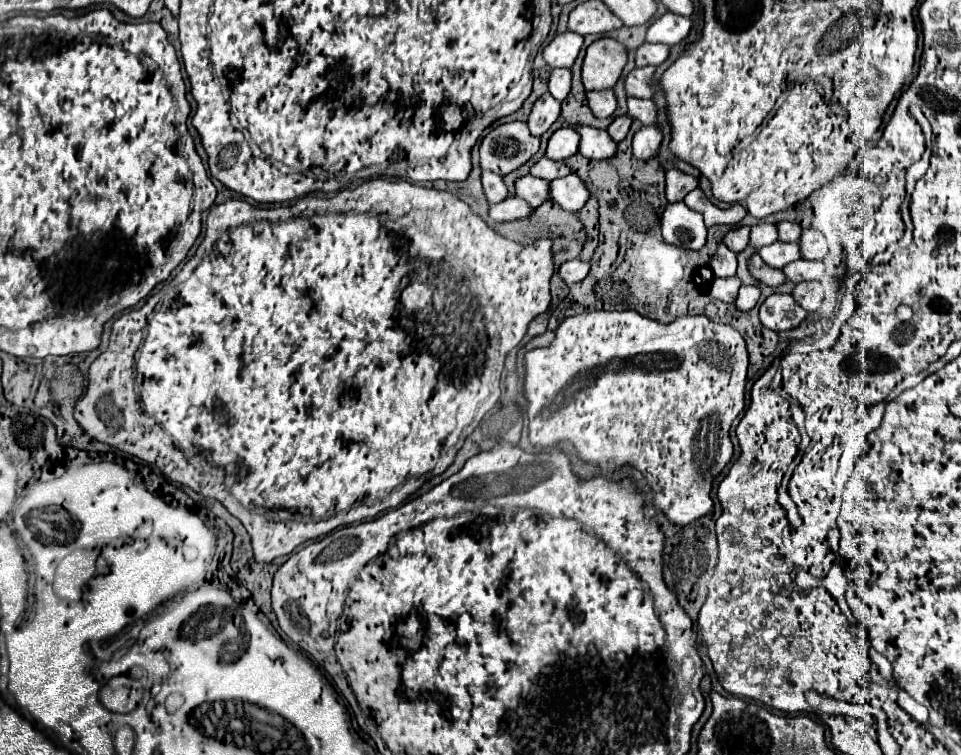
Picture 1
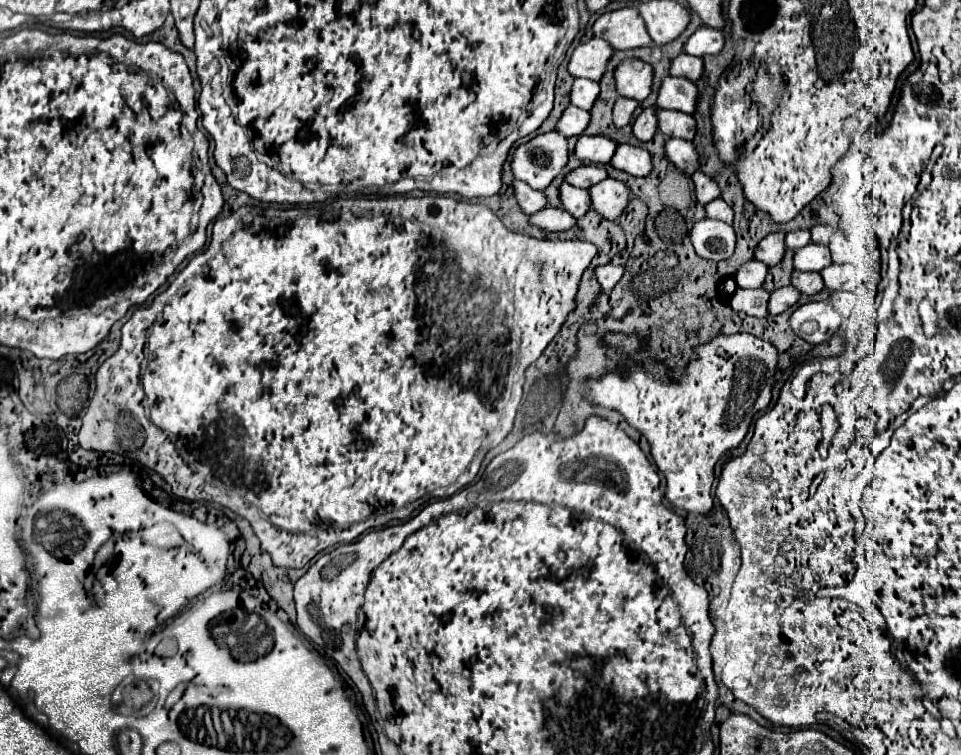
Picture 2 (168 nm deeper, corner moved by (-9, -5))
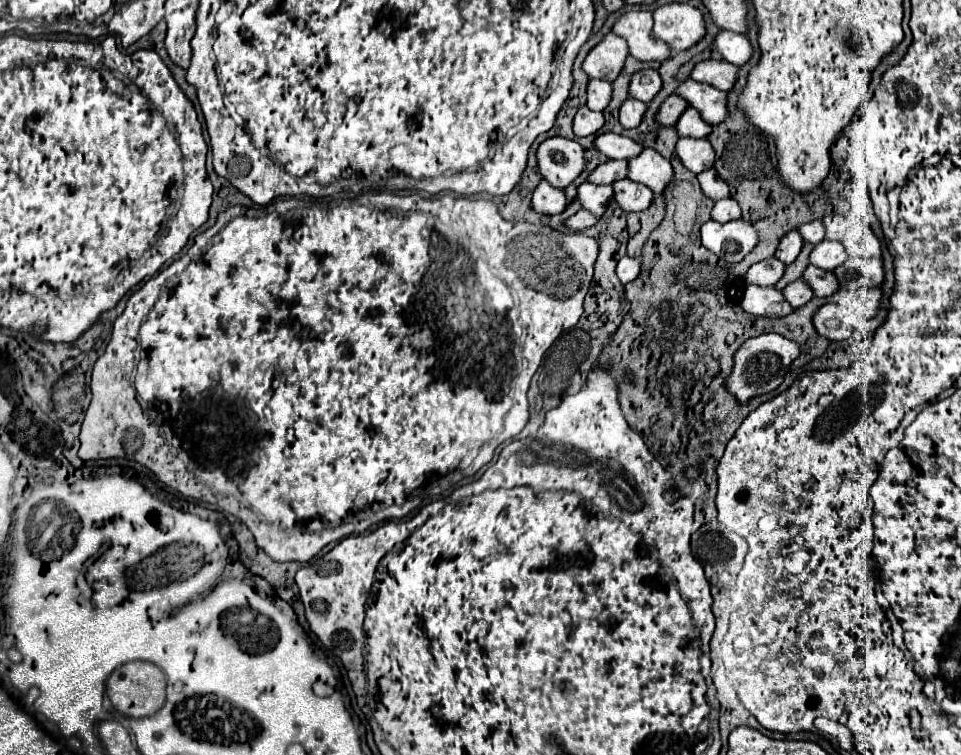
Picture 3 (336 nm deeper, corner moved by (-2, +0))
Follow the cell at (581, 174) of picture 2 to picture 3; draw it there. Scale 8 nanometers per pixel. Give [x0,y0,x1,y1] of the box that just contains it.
[590,161,628,185]

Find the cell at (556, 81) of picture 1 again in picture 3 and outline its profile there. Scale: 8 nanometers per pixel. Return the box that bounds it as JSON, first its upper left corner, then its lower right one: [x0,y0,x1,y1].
[588,79,612,111]

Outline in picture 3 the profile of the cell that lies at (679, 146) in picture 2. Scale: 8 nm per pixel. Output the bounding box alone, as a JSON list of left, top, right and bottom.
[676,137,714,175]

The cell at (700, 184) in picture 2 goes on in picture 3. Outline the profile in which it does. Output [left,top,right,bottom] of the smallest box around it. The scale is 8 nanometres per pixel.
[698,169,730,201]

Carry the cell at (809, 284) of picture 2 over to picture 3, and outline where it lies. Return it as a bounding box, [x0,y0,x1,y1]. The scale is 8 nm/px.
[804,265,838,297]

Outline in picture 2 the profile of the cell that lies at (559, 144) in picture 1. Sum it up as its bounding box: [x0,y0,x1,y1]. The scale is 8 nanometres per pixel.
[573,136,617,164]

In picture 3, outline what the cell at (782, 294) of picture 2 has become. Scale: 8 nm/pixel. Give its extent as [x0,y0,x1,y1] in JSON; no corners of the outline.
[782,281,814,307]

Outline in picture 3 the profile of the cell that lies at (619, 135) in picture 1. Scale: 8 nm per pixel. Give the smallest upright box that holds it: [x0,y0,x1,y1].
[658,95,688,127]

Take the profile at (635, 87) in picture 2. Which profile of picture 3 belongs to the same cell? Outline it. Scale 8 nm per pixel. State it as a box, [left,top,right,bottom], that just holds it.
[630,69,662,103]

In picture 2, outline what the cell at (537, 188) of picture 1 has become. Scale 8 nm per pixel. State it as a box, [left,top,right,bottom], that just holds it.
[559,184,591,218]

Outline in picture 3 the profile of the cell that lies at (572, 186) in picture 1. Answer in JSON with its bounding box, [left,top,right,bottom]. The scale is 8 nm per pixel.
[612,179,654,213]

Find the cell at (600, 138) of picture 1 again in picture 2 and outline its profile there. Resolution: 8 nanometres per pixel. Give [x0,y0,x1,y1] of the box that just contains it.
[609,144,651,176]

